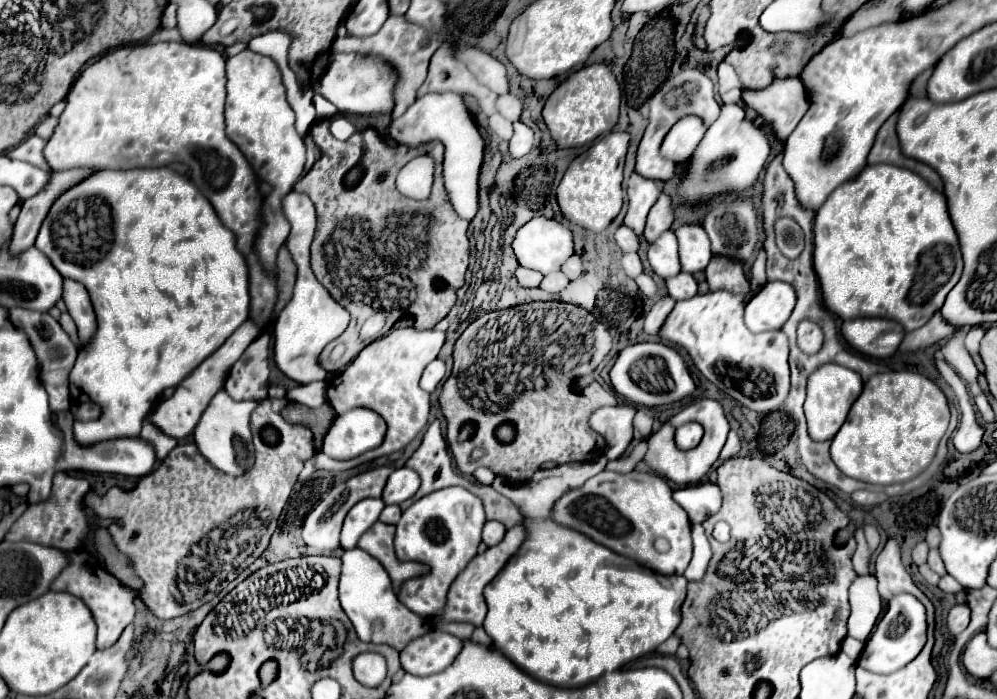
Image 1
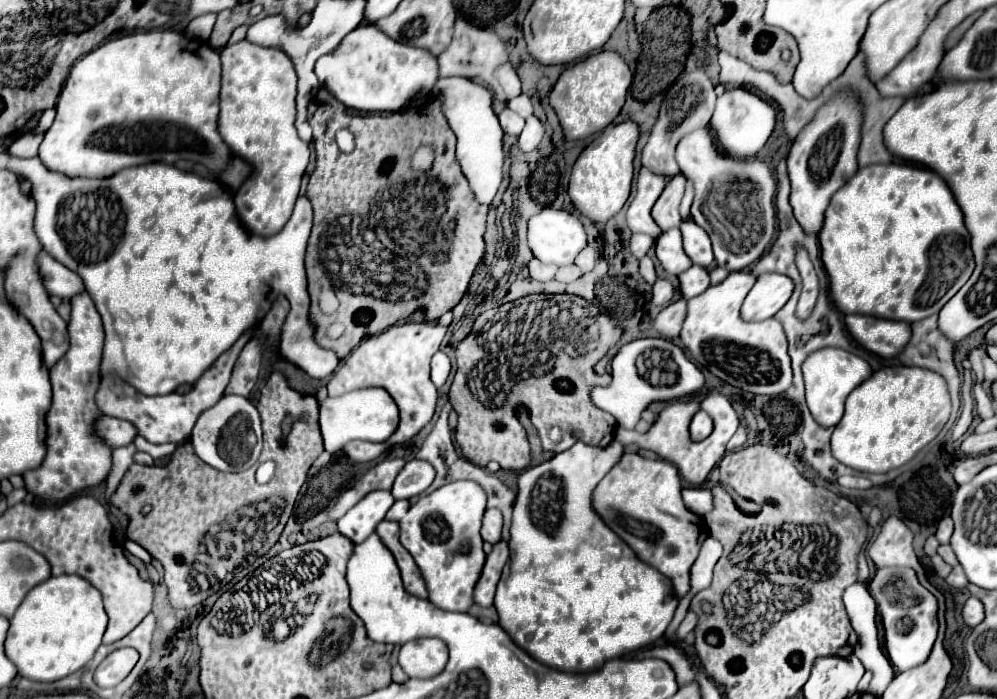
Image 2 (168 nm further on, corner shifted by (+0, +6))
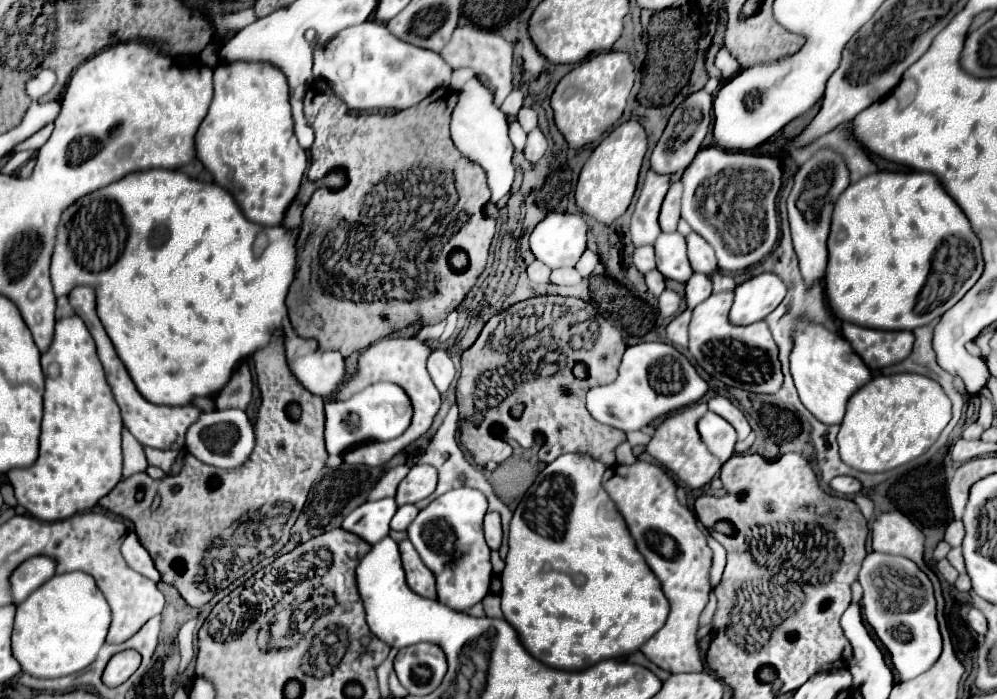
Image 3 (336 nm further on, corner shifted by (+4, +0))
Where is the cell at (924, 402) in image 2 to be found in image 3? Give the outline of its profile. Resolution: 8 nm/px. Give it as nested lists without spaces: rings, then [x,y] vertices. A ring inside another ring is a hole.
[[[921,374],[877,376],[849,398],[847,414],[837,434],[841,460],[855,470],[871,472],[871,474],[893,470],[925,454],[935,444],[935,440],[943,432],[943,428],[949,424],[949,420],[951,420],[951,400],[945,396],[945,392],[941,392],[935,380],[929,380]]]

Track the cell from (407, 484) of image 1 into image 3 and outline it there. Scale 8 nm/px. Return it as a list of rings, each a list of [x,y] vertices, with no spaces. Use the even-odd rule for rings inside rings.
[[[417,464],[411,468],[411,472],[399,484],[395,500],[403,500],[403,502],[397,502],[399,506],[415,504],[415,502],[427,498],[429,494],[433,494],[435,486],[437,486],[437,470],[433,466]],[[405,500],[413,500],[413,502],[405,502]]]

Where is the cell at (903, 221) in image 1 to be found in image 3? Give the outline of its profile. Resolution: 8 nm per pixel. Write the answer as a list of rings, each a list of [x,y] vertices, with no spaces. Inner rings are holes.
[[[875,172],[861,178],[857,184],[849,184],[847,190],[837,198],[831,234],[829,234],[829,264],[827,264],[827,302],[833,314],[851,324],[861,324],[865,328],[881,330],[913,330],[925,326],[939,318],[945,310],[935,310],[939,314],[915,314],[915,300],[931,272],[931,260],[935,250],[949,236],[959,236],[969,242],[975,256],[981,256],[979,238],[971,230],[965,212],[955,204],[955,200],[943,190],[941,182],[927,172]]]

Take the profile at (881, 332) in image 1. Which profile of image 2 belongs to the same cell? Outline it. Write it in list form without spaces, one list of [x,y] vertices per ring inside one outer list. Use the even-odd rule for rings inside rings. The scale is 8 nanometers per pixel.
[[[863,314],[845,316],[849,334],[869,352],[881,358],[897,356],[911,338],[909,322],[893,322],[885,318],[873,318]]]

